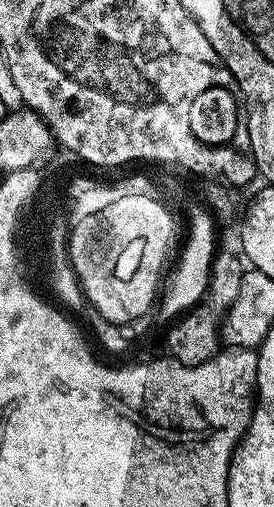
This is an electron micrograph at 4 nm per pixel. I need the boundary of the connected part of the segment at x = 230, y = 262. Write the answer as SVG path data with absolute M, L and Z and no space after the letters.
M217 250L212 259L212 267L209 269L208 287L204 295L191 310L185 311L179 316L177 327L168 331L167 354L178 363L184 363L187 367L193 367L199 363L207 363L209 359L216 358L222 347L220 337L220 325L224 322L230 305L238 301L238 288L242 286L242 277L246 270L246 263L235 250Z

